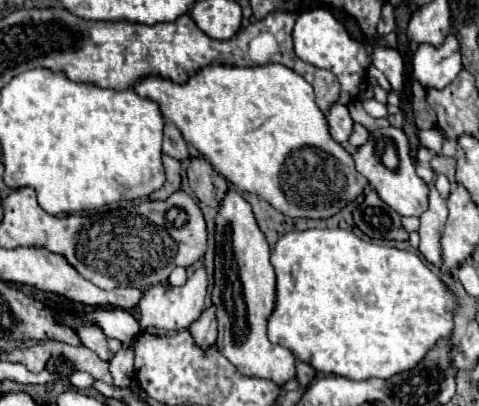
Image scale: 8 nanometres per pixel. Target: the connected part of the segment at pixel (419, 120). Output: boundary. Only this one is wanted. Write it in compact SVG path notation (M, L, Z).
M417 81L413 83L413 115L415 115L415 125L419 129L433 129L433 127L437 127L435 111L425 101L425 89Z

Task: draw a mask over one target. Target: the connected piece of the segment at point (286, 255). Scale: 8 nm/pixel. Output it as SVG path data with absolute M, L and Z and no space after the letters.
M309 229L309 231L289 231L285 233L271 251L271 265L277 275L277 297L275 297L275 309L271 311L267 319L267 333L271 343L287 347L299 361L311 365L313 369L321 373L333 373L341 375L353 381L363 381L371 377L389 379L391 375L397 375L399 371L407 371L423 359L423 355L437 343L439 337L453 333L453 309L457 307L457 299L449 287L441 283L441 279L421 261L419 255L411 251L401 251L395 247L373 240L359 239L355 233L347 229Z

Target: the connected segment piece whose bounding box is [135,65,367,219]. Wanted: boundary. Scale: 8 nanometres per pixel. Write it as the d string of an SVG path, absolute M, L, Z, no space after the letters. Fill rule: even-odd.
M211 65L203 67L185 85L177 85L161 77L147 77L135 85L135 93L149 101L155 101L163 117L175 123L183 139L193 145L229 183L233 183L239 191L255 193L287 217L329 219L337 215L345 205L353 203L367 185L367 179L355 169L353 157L331 137L327 117L315 103L313 87L301 75L283 65Z

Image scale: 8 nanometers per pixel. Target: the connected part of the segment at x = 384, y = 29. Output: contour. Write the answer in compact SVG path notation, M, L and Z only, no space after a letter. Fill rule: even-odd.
M389 3L383 5L383 11L381 11L381 19L379 19L379 25L377 25L377 35L379 37L385 37L387 33L391 33L395 29L395 17L393 17L393 7Z

